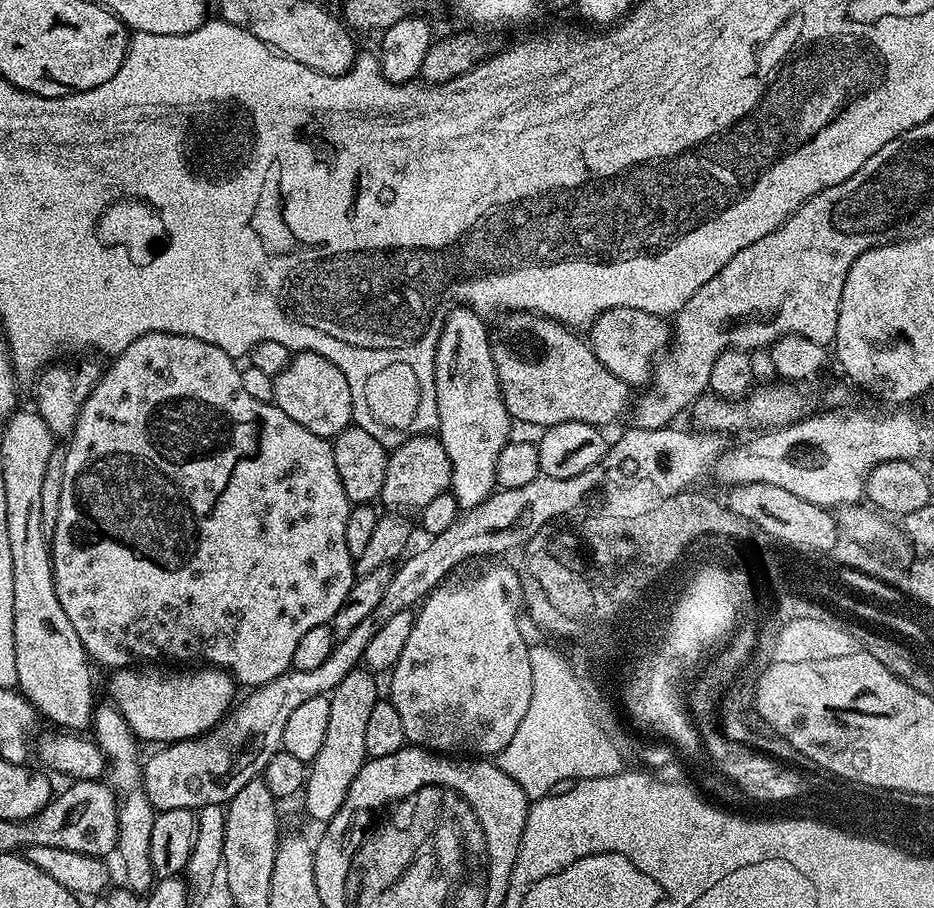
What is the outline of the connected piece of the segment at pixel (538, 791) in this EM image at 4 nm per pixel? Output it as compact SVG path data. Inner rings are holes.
M536 648L536 650L531 667L531 673L534 674L533 698L526 703L525 716L514 738L510 738L510 742L498 754L501 770L510 778L514 778L514 782L518 782L518 786L528 795L529 801L549 795L557 787L555 784L559 780L579 782L619 773L616 768L616 752L612 752L612 748L604 744L604 736L600 736L600 732L592 728L588 720L588 712L584 712L584 700L580 700L580 688L576 688L576 680L568 676L568 667L560 664L560 659L552 656L552 651L548 648Z

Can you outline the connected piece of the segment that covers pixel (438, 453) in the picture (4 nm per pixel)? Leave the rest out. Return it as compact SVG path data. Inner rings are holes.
M432 434L410 436L399 441L388 453L386 482L382 482L379 503L388 507L385 509L412 514L438 498L438 494L449 491L451 486L452 463L440 439Z

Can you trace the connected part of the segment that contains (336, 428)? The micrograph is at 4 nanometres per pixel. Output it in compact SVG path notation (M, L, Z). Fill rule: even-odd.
M298 352L292 361L274 377L274 398L276 404L298 426L306 426L310 434L318 434L325 438L334 438L342 430L353 423L352 399L350 398L350 382L346 382L346 374L334 366L322 354Z

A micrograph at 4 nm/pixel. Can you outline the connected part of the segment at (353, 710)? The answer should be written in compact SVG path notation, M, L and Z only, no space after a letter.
M367 667L356 668L328 696L330 702L330 723L326 726L326 742L322 750L311 760L308 779L304 782L302 801L304 808L316 820L327 822L338 814L358 770L362 770L364 761L369 759L366 750L366 721L374 711L376 701L381 699L382 692L376 685L377 677Z

